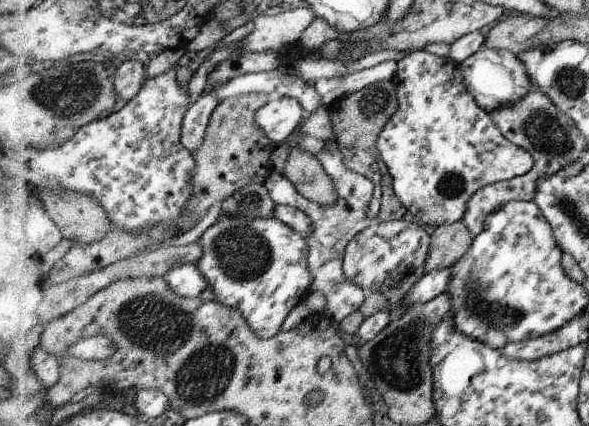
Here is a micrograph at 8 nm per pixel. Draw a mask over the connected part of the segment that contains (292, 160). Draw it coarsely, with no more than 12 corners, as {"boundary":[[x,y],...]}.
{"boundary":[[302,133],[286,139],[283,170],[298,193],[330,205],[337,192],[320,158],[298,149]]}

